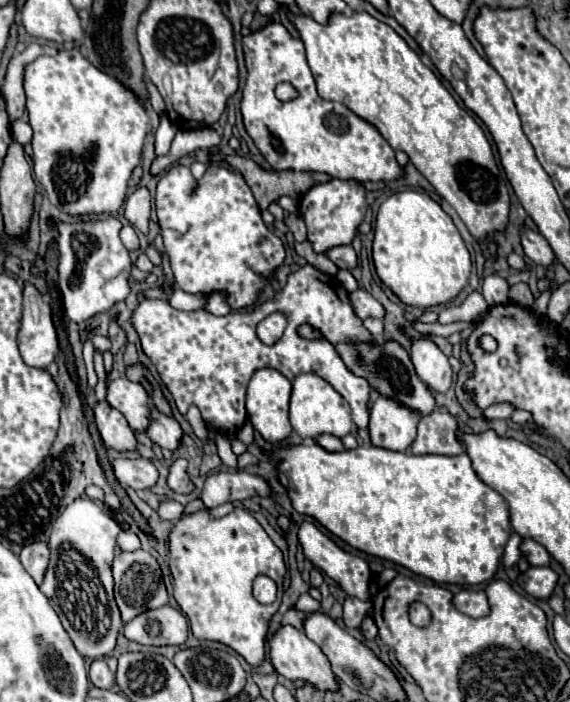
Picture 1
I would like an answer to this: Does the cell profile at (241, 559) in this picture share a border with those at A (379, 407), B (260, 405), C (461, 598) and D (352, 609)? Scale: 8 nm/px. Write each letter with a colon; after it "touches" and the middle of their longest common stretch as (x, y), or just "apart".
A: apart
B: apart
C: apart
D: apart

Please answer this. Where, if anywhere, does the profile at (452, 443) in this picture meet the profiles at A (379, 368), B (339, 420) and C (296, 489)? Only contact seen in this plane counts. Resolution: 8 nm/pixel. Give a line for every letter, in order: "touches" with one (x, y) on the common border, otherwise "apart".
A: touches (428, 413)
B: apart
C: touches (435, 453)

